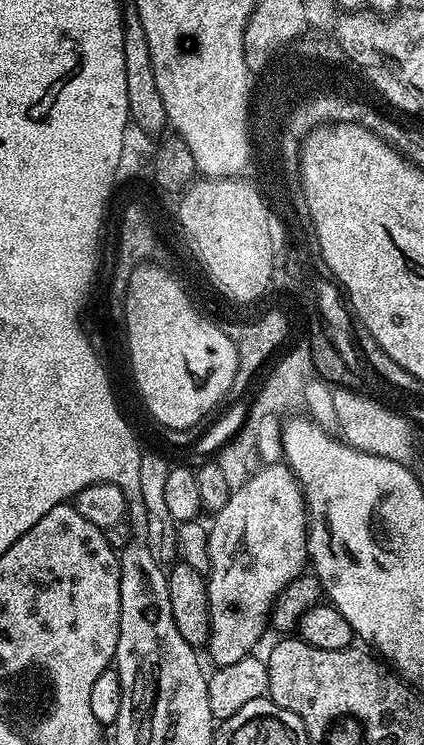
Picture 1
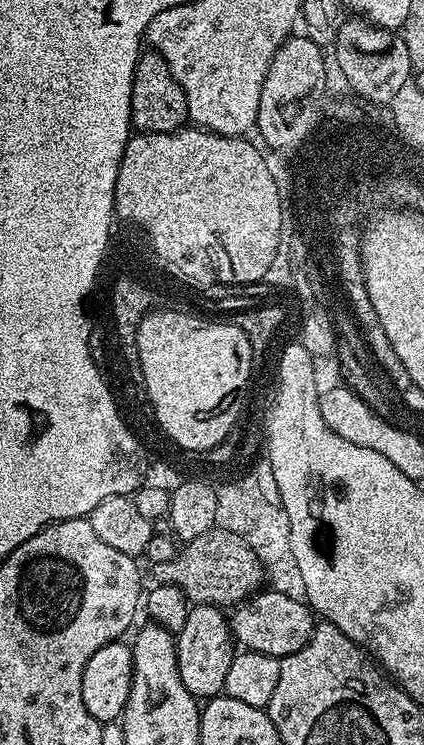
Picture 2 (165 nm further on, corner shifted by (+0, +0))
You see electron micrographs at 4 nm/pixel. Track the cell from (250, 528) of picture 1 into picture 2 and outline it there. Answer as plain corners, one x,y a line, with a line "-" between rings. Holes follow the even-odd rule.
197,604
189,607
186,626
182,626
182,630
176,636
176,661
178,674
182,674
182,686
186,686
186,690
190,690
190,694
197,698
221,695
226,674
230,671
234,639
229,617
220,612
223,611
215,604

